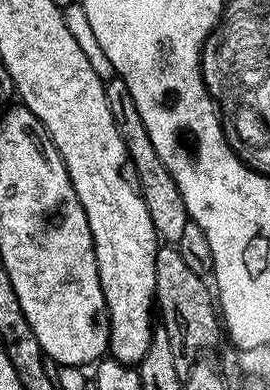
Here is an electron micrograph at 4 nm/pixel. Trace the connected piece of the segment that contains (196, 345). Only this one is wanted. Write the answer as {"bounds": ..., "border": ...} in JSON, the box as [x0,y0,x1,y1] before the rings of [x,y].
{"bounds":[155,245,221,354],"border":[[[160,245],[155,261],[155,300],[163,309],[161,325],[169,332],[172,344],[187,354],[199,354],[210,346],[218,347],[221,334],[221,314],[210,285],[185,264],[178,245]]]}

